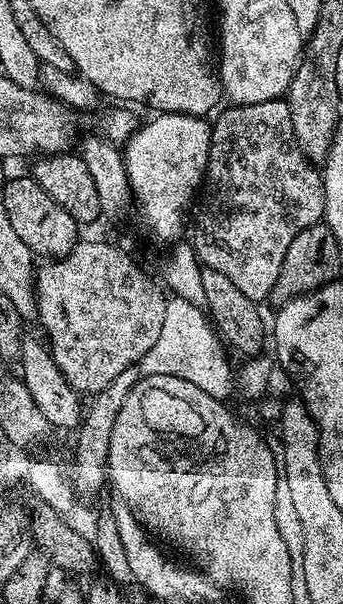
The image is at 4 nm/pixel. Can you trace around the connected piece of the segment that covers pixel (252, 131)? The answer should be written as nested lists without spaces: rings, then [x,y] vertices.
[[[286,98],[263,101],[257,105],[225,107],[214,116],[215,123],[213,119],[210,124],[211,148],[205,186],[201,191],[203,204],[195,219],[193,246],[195,256],[203,267],[229,277],[229,281],[233,281],[233,285],[237,285],[245,297],[259,305],[262,299],[270,300],[271,290],[277,285],[277,277],[281,277],[281,265],[285,265],[285,253],[289,253],[289,245],[293,245],[297,233],[323,219],[323,176],[316,164],[310,163],[297,145],[293,117]]]

